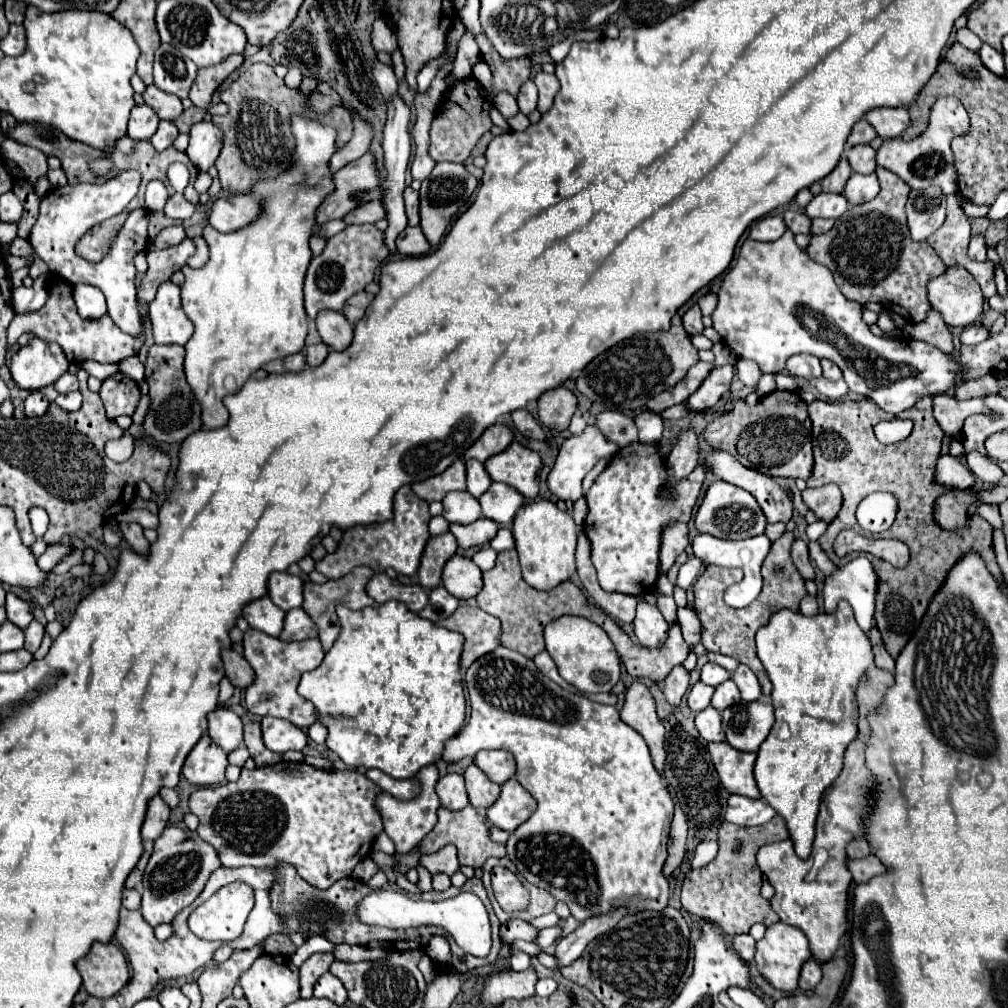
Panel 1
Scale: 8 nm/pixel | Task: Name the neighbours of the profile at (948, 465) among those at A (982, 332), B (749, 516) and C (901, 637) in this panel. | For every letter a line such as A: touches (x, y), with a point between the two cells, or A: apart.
A: apart
B: apart
C: touches (936, 478)

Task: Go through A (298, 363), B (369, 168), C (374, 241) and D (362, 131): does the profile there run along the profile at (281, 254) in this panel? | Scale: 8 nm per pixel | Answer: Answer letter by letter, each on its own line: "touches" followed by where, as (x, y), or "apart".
A: touches (293, 353)
B: touches (325, 198)
C: touches (303, 296)
D: touches (330, 163)

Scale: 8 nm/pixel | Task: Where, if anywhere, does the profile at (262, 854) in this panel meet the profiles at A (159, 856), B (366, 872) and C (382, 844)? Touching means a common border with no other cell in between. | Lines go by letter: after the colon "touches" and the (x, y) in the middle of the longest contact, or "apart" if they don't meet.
A: touches (211, 845)
B: touches (357, 863)
C: touches (374, 839)

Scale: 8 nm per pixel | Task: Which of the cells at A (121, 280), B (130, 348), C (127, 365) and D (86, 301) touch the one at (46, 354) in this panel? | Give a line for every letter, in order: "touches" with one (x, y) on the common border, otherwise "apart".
A: apart
B: touches (55, 343)
C: apart
D: apart

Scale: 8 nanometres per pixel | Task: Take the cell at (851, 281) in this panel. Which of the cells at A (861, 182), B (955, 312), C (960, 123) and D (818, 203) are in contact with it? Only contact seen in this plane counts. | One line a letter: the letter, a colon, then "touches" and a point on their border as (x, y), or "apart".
A: touches (874, 197)
B: touches (927, 284)
C: touches (895, 174)
D: touches (843, 213)

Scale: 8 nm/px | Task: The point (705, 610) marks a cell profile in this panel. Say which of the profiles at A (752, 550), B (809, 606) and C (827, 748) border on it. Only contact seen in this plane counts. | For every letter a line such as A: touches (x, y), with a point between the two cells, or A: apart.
A: touches (724, 567)
B: touches (800, 601)
C: touches (756, 649)

